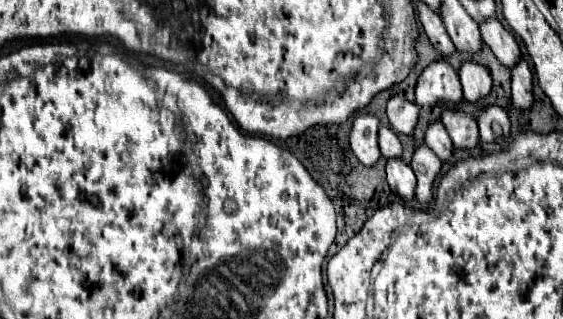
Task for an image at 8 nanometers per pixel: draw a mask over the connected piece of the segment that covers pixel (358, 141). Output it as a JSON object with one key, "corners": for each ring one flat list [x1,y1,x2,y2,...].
{"corners":[[361,114,355,118,353,128,351,128,351,150,359,158,363,166,373,166,379,158,379,142,377,142,377,130,379,130,379,118]]}

